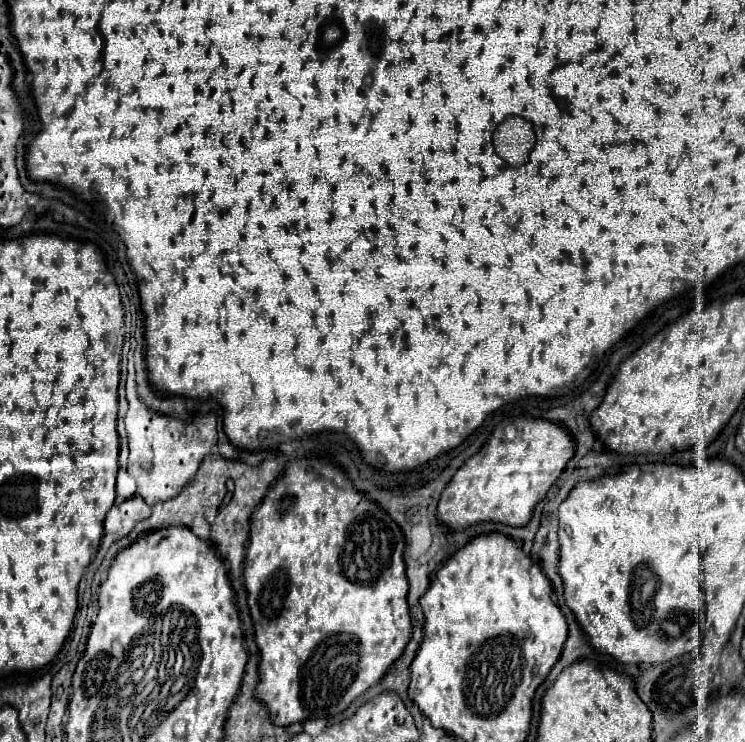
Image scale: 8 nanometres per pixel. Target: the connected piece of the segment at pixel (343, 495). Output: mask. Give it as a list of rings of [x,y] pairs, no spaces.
[[[303,458],[287,464],[285,474],[269,488],[265,500],[255,508],[251,516],[251,534],[249,546],[245,552],[245,588],[247,588],[247,604],[255,626],[255,642],[259,646],[259,688],[255,688],[255,696],[267,704],[271,712],[271,720],[279,726],[291,726],[295,722],[305,722],[311,718],[331,718],[341,714],[351,702],[355,702],[363,692],[367,692],[377,680],[381,680],[387,668],[403,654],[409,638],[411,638],[411,616],[407,604],[407,576],[403,564],[403,532],[399,526],[385,514],[375,502],[367,500],[361,492],[357,492],[349,480],[345,480],[345,472],[319,458]]]

